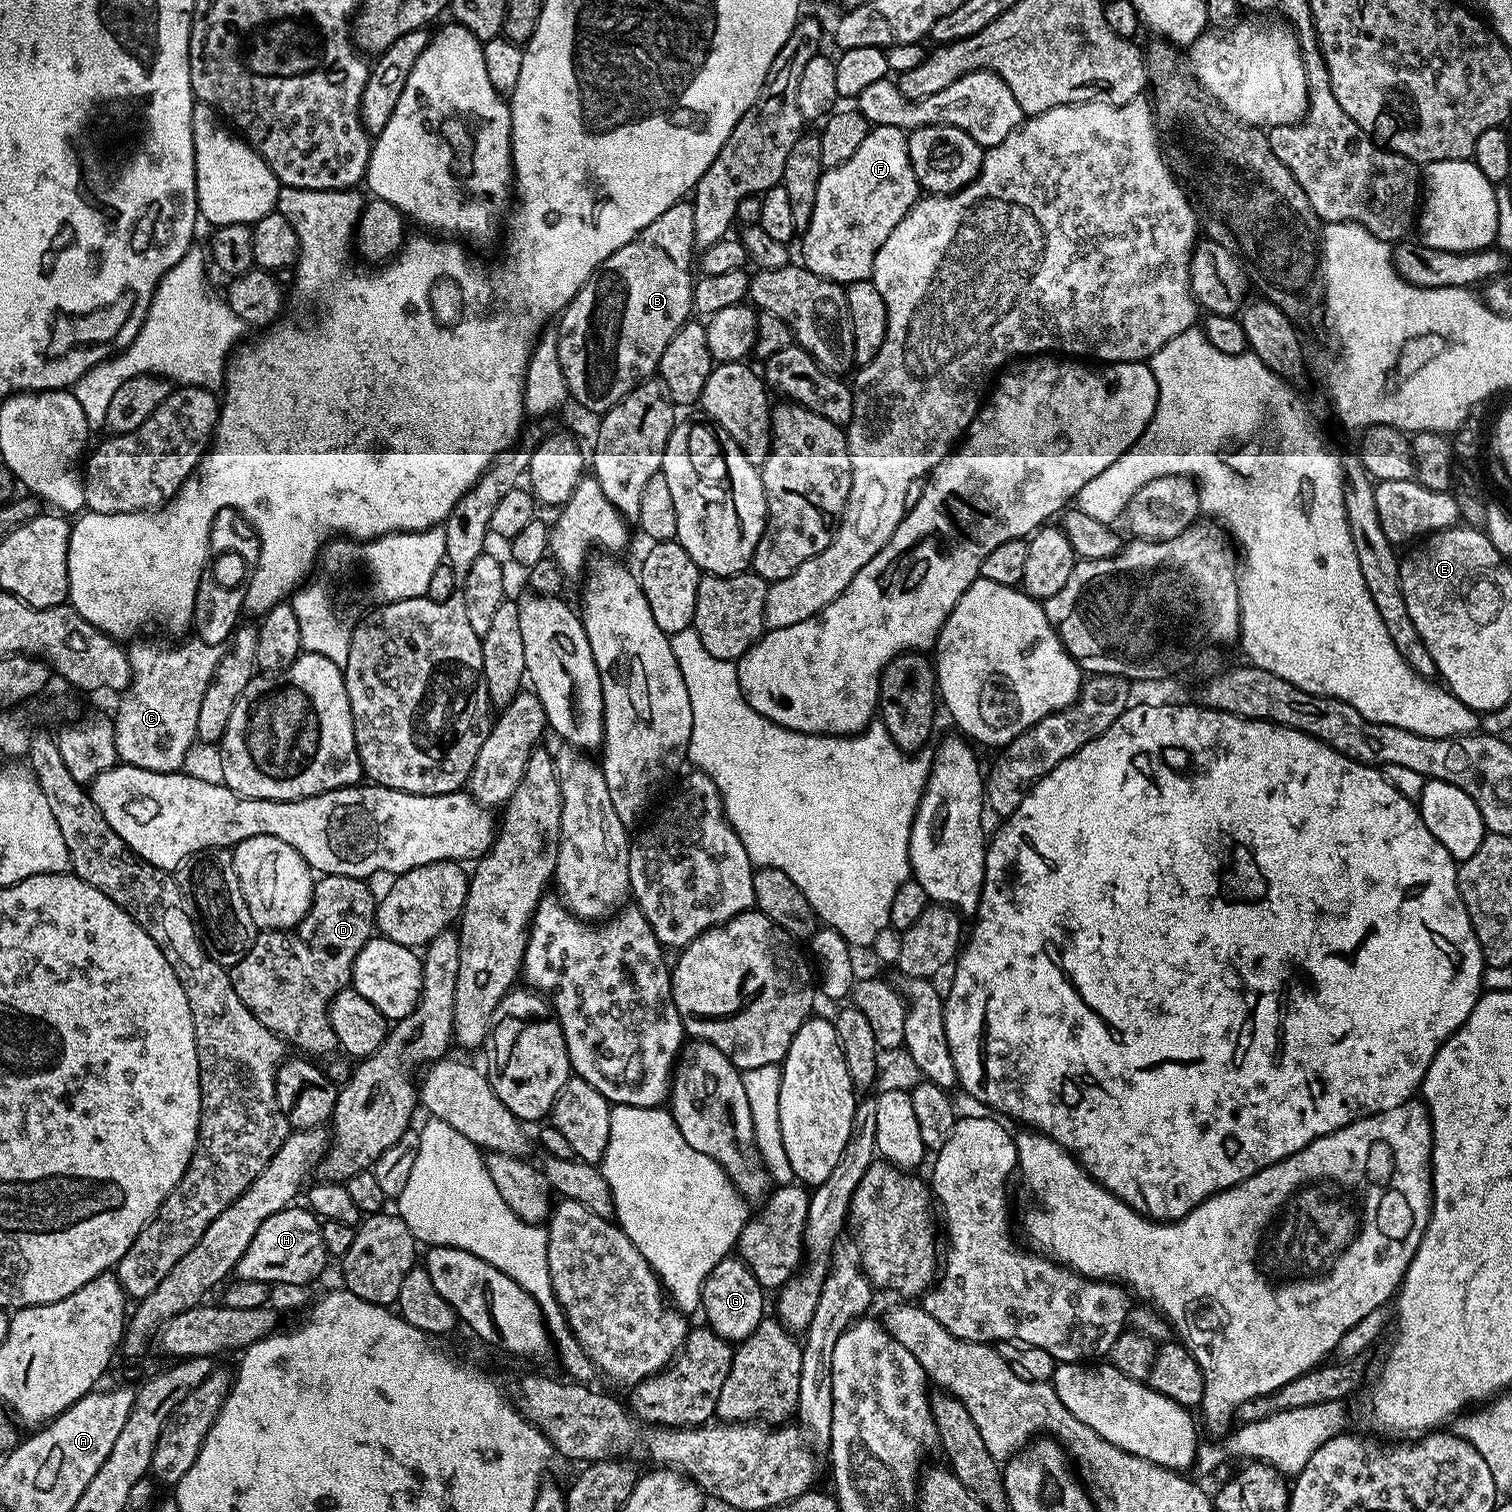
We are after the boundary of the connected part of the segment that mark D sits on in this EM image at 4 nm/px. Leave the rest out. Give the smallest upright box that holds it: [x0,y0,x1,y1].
[230,875,377,1058]

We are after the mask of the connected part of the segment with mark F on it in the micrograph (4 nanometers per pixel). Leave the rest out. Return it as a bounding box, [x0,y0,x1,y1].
[802,124,922,277]

